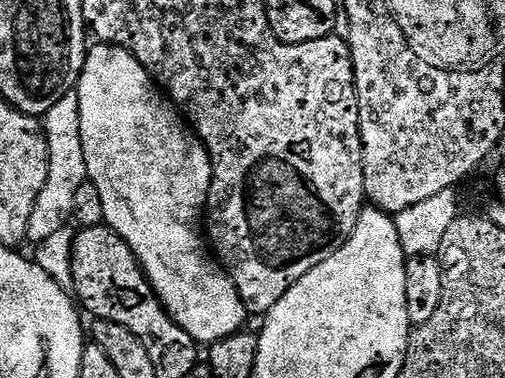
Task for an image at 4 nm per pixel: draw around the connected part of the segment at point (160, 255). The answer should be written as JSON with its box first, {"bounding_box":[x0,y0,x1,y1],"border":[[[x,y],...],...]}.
{"bounding_box":[74,44,250,344],"border":[[[96,44],[93,50],[91,47],[85,53],[84,67],[74,87],[74,93],[78,96],[80,139],[82,140],[82,152],[86,160],[86,168],[88,169],[88,181],[94,184],[94,188],[98,188],[98,196],[102,196],[104,222],[128,245],[131,257],[135,261],[136,258],[140,261],[141,268],[139,267],[139,269],[142,271],[146,282],[152,285],[151,293],[159,298],[160,304],[164,307],[169,319],[183,333],[190,335],[193,342],[197,344],[211,344],[218,340],[226,340],[226,336],[241,333],[245,329],[244,321],[249,321],[250,318],[248,309],[244,307],[244,302],[238,296],[236,285],[225,274],[219,261],[210,253],[209,247],[206,245],[205,235],[202,233],[202,215],[205,213],[208,204],[208,193],[212,183],[212,157],[208,154],[204,143],[190,129],[189,123],[182,117],[181,111],[177,109],[172,99],[165,96],[160,87],[153,82],[152,77],[146,72],[146,68],[142,68],[142,64],[138,64],[138,60],[129,51],[120,46]]]}

